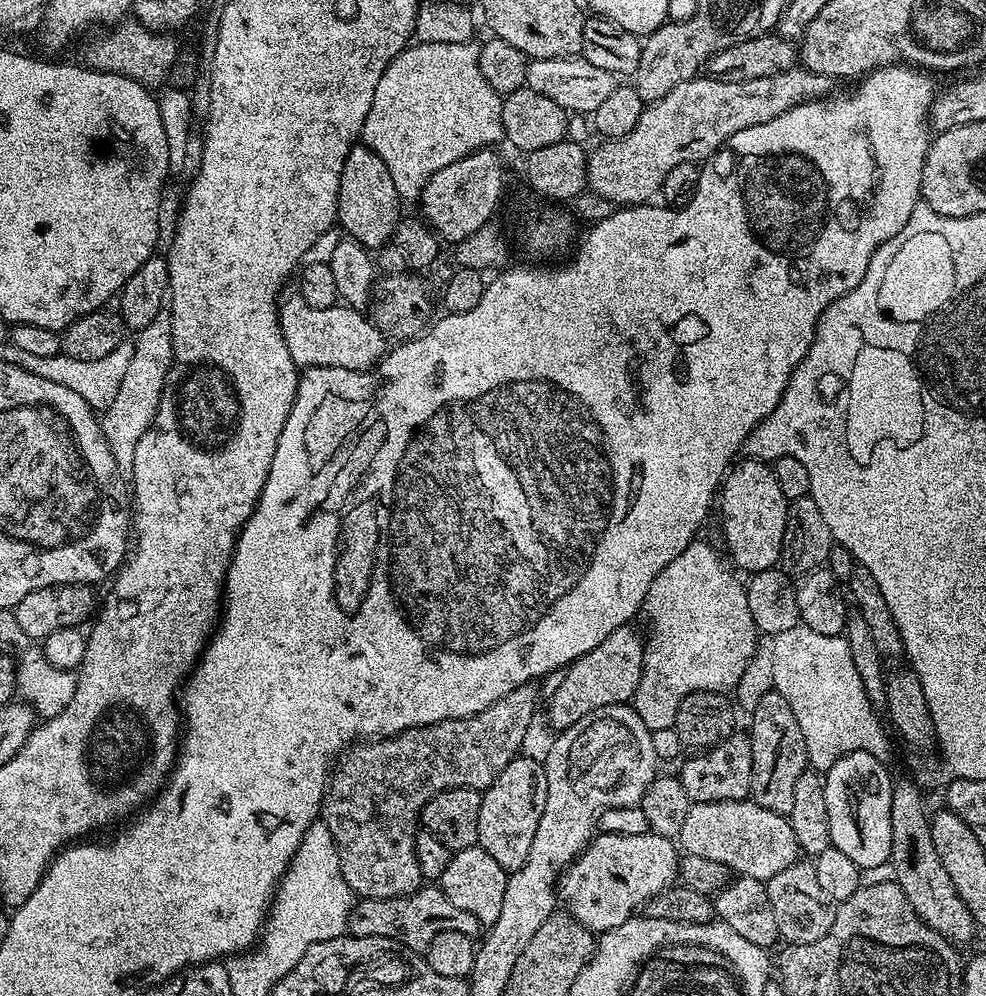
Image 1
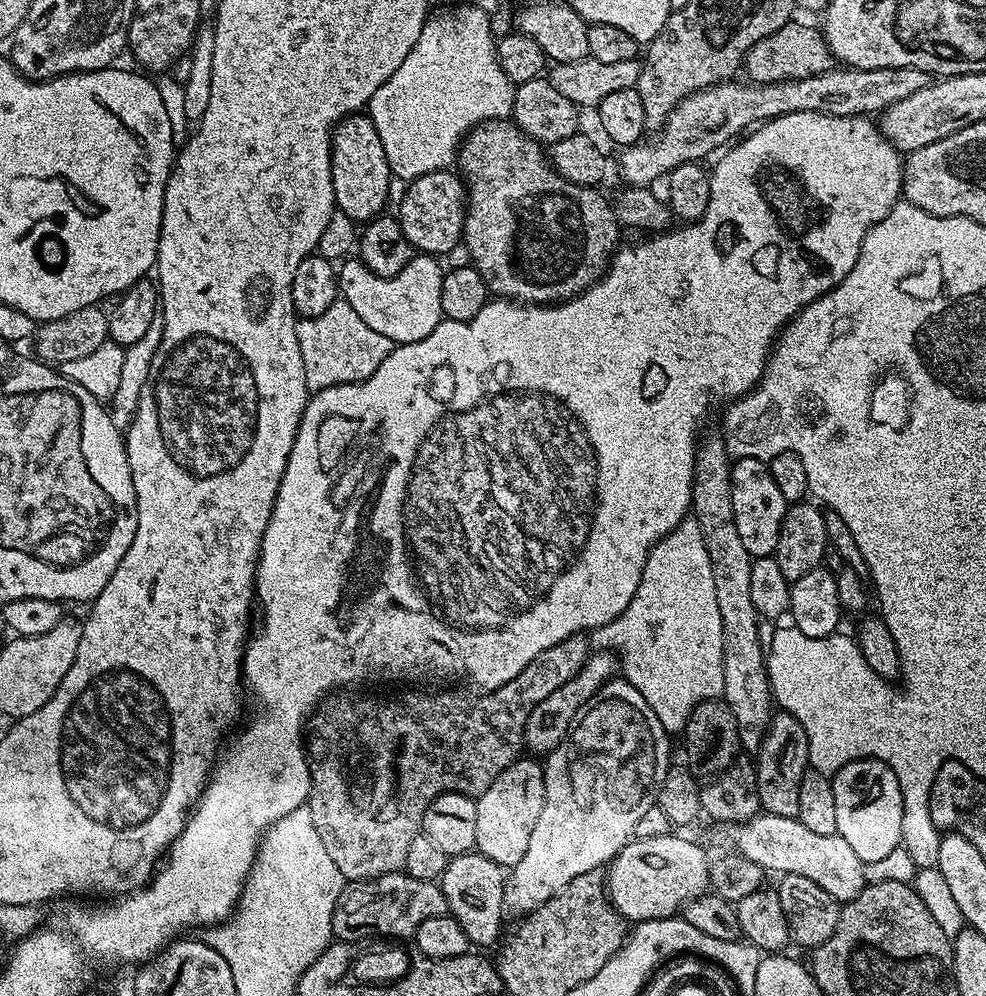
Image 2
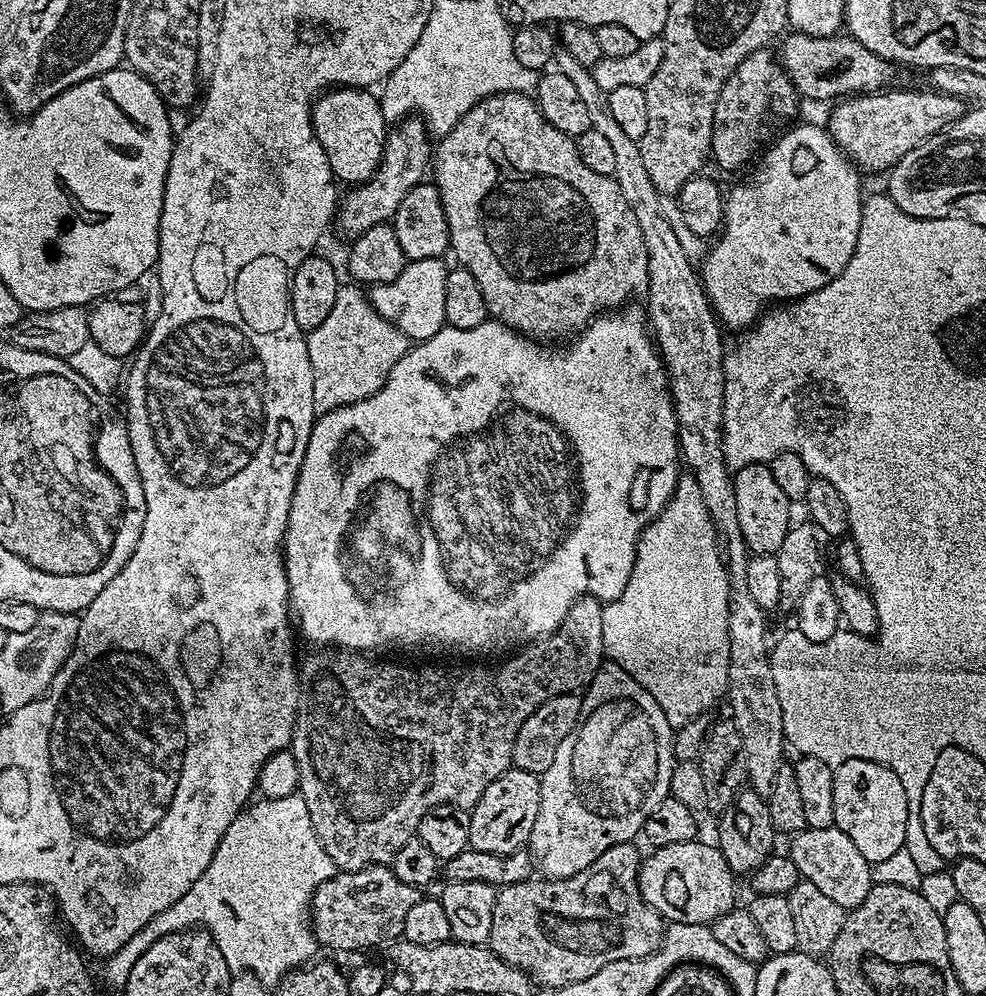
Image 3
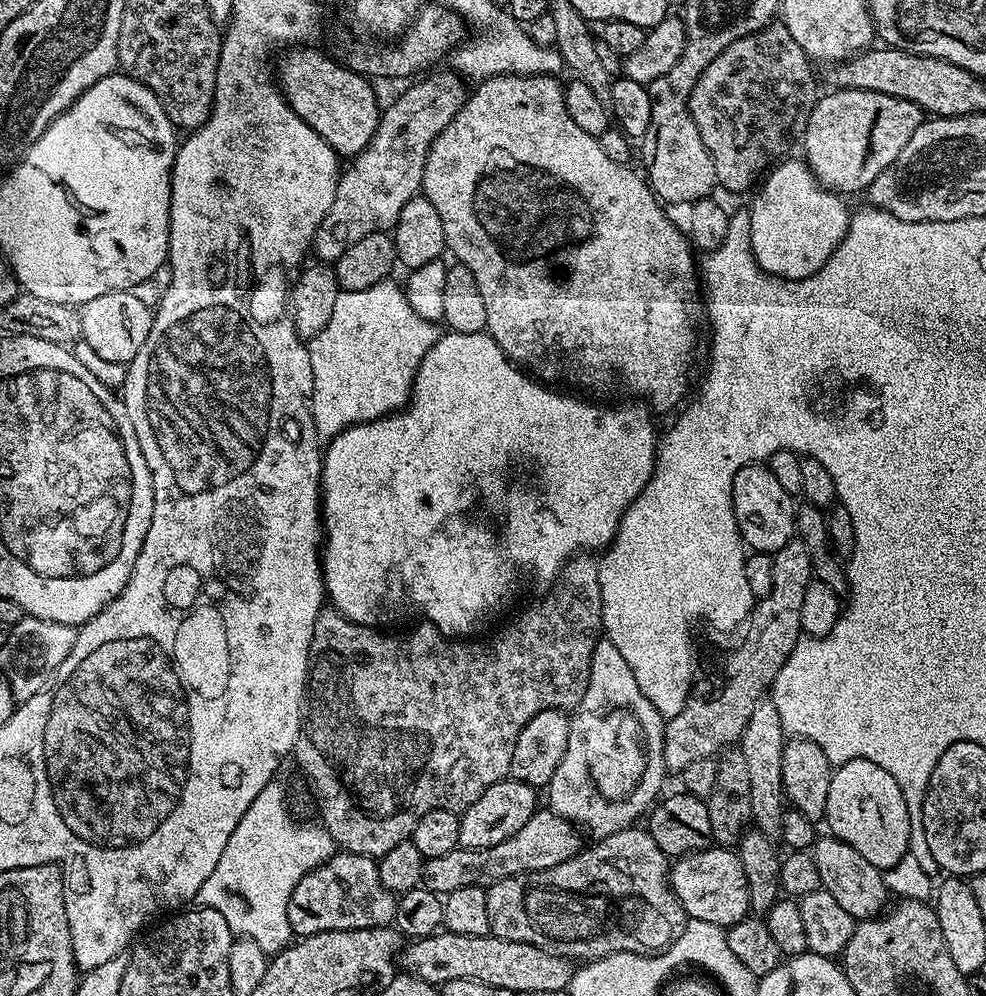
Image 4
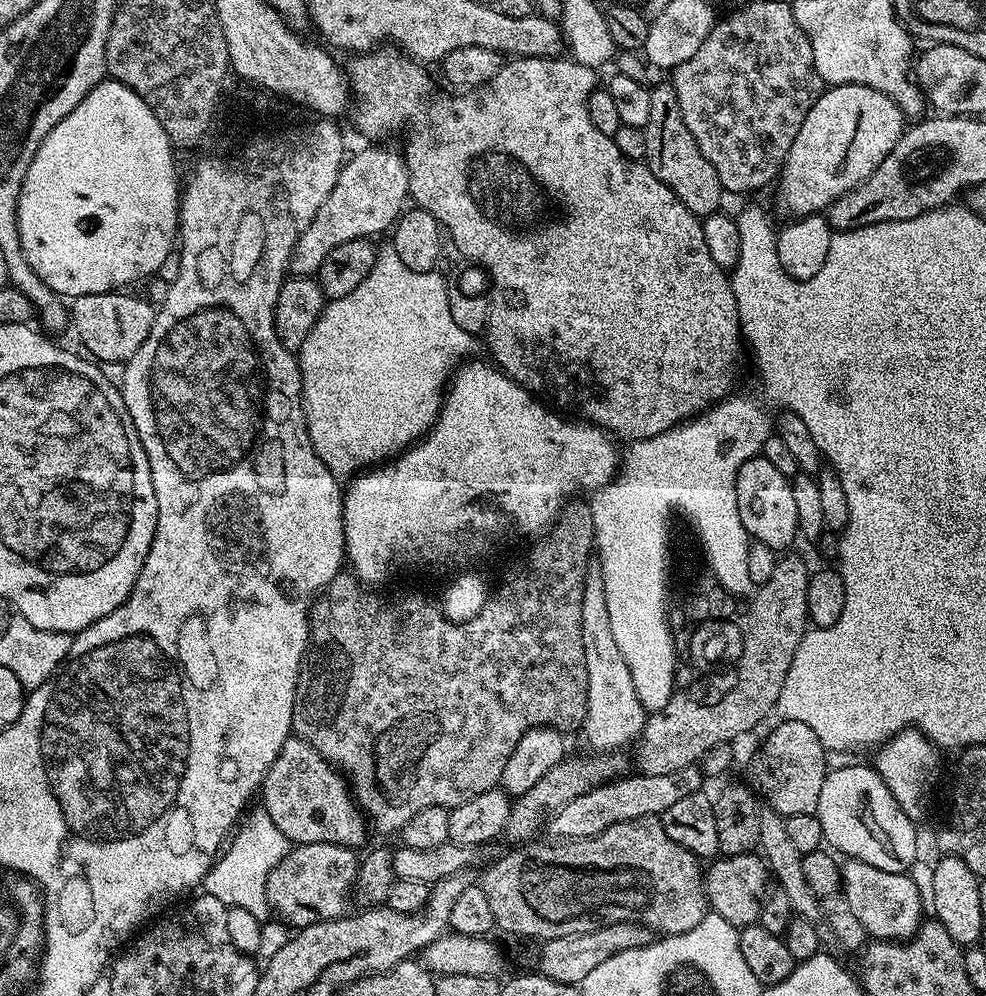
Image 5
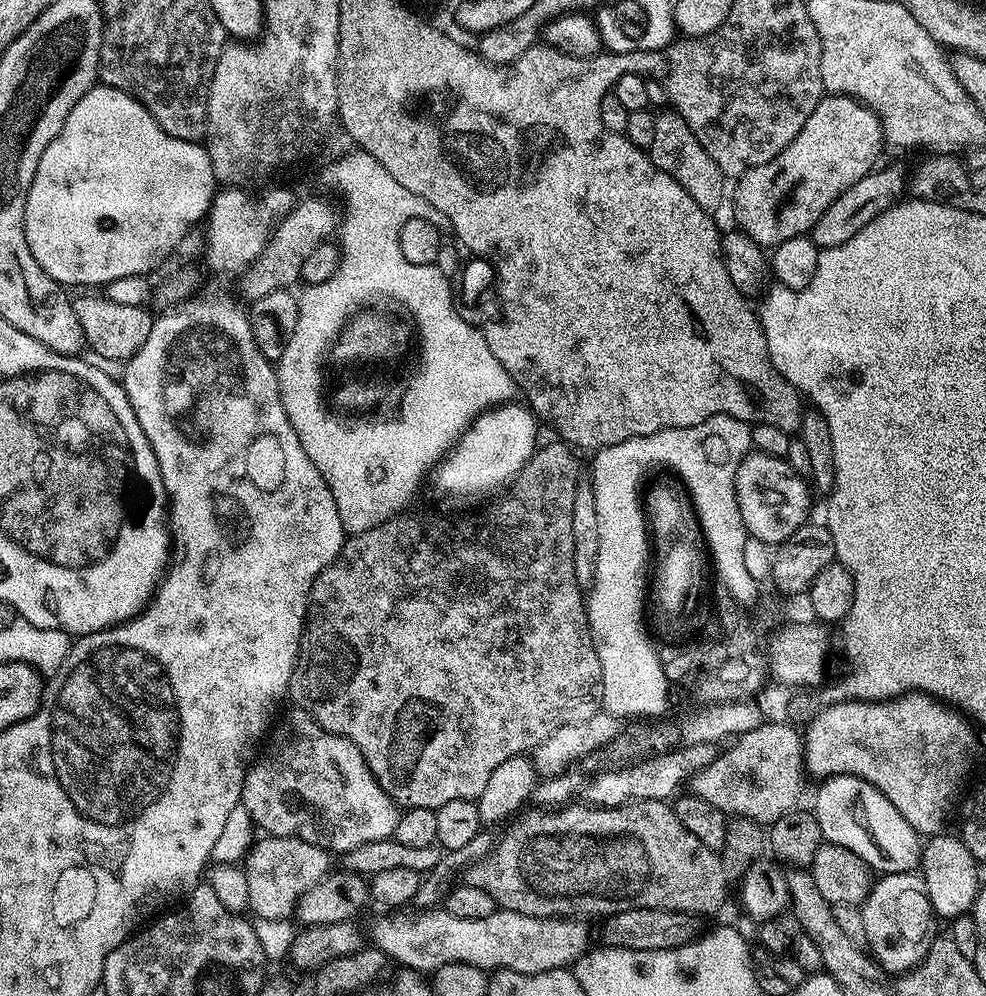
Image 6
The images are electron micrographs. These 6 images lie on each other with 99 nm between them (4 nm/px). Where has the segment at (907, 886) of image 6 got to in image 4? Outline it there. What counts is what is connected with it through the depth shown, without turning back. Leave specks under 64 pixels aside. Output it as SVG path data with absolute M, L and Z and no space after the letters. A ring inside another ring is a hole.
M824 834L812 845L810 851L814 866L818 866L820 887L825 888L844 907L846 914L859 922L879 915L885 909L886 898L889 899L890 893L883 882L883 871L866 862L866 858L862 858L854 846L837 840L831 834Z

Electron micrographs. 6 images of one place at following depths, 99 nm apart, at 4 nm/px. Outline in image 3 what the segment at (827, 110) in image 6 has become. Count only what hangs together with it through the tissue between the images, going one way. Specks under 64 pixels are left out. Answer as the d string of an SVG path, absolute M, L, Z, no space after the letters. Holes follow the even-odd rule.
M881 90L875 94L852 94L835 105L826 127L832 141L857 169L880 172L891 169L914 146L926 142L942 129L949 128L966 111L965 101L935 90L928 92L892 92Z

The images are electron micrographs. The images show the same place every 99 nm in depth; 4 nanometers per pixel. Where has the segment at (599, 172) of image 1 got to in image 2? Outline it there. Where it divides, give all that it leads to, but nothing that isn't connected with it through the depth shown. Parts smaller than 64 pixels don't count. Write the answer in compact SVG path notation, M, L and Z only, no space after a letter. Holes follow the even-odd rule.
M834 66L828 72L797 80L779 80L769 84L715 84L678 102L663 128L653 135L656 136L653 140L645 138L638 144L627 145L621 151L624 153L620 156L620 176L628 186L652 186L659 176L660 179L667 177L679 164L703 161L703 156L710 155L715 148L723 149L729 142L766 120L795 112L821 112L827 116L880 114L894 102L910 98L910 94L922 90L933 79L932 73L914 66L878 70Z

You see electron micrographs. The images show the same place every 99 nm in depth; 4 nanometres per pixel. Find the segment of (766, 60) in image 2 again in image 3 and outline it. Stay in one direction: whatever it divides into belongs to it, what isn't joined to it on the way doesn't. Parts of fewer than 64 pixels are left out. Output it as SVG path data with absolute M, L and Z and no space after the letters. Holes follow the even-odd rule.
M792 30L783 40L784 45L778 48L779 62L786 70L790 82L796 87L797 93L805 101L835 101L851 94L875 94L887 89L891 85L888 83L891 82L892 75L898 72L897 65L891 60L874 54L874 50L868 50L849 34L811 36Z

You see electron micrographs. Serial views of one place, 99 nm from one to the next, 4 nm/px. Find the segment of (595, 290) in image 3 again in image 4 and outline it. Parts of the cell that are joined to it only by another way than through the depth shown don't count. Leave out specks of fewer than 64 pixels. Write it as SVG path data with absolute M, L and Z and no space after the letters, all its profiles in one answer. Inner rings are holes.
M492 76L489 80L479 81L471 89L468 99L458 110L458 114L450 122L450 126L446 126L446 130L442 130L442 134L438 134L438 138L434 138L434 142L430 146L430 154L426 158L422 194L428 199L430 206L434 206L434 210L438 210L438 218L442 218L442 230L444 231L444 243L447 251L449 253L453 252L456 255L454 257L455 263L466 266L470 270L470 274L474 274L474 282L478 282L478 290L482 293L482 303L486 306L486 331L488 335L494 338L494 342L508 355L513 364L519 366L525 373L531 374L537 381L543 382L545 385L560 386L556 384L565 384L568 387L565 389L568 390L576 390L572 388L596 388L599 384L606 383L617 372L620 375L621 382L630 391L645 396L649 400L647 403L653 409L656 407L660 412L668 412L671 408L676 407L676 409L679 409L681 407L680 399L688 392L688 363L691 362L692 351L696 348L696 327L699 326L700 320L702 324L702 280L698 275L697 257L692 257L694 245L682 231L681 225L679 228L664 213L666 211L665 205L652 191L647 179L639 171L636 173L632 166L614 162L614 158L610 158L610 154L606 154L602 150L599 139L586 134L586 130L582 130L582 126L578 126L578 122L574 122L574 118L570 118L570 110L564 101L565 85L563 83L559 84L558 81L559 79L556 76Z

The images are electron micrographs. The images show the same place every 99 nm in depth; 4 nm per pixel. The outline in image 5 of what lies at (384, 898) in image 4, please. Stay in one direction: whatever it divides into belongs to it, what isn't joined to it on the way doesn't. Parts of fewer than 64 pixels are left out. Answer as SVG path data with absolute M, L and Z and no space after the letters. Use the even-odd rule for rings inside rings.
M297 844L278 862L268 879L268 907L299 930L318 922L339 920L349 911L358 871L358 856L345 844Z

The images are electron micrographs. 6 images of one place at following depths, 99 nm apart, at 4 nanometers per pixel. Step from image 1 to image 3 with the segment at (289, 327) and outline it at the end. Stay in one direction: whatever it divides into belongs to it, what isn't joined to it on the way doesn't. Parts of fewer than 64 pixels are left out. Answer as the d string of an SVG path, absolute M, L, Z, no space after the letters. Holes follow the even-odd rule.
M341 285L326 322L306 336L314 370L314 410L318 414L370 398L410 347L408 336L377 313L367 293L359 285L349 285Z

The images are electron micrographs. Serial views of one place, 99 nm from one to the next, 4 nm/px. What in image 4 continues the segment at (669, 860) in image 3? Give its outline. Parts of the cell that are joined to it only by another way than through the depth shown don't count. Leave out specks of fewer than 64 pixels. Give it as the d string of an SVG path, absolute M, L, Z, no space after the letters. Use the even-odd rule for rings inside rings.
M709 846L701 852L679 857L671 865L670 883L688 920L710 922L727 930L749 915L746 870L731 847Z

